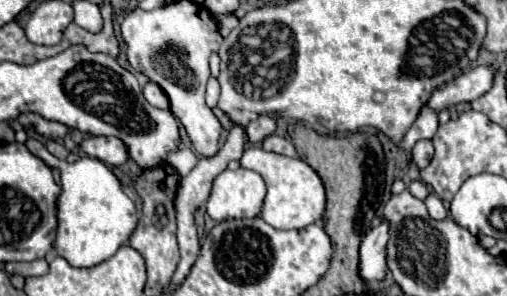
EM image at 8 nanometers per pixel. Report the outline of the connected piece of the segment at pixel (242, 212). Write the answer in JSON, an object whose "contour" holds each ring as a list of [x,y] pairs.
{"contour":[[[247,168],[223,170],[213,180],[205,212],[217,222],[255,218],[261,212],[265,192],[265,182],[257,172]]]}

